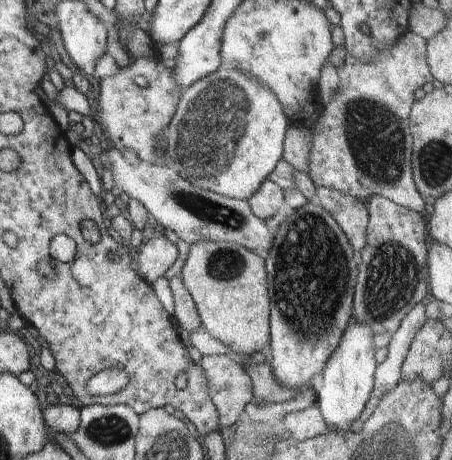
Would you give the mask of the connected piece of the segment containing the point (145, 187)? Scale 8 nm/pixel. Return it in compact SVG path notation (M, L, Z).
M113 147L111 151L103 152L108 153L112 163L111 171L113 172L116 187L122 193L127 193L130 198L139 201L141 205L145 206L145 209L151 212L151 215L155 217L158 223L165 229L175 231L180 239L183 239L189 245L201 242L233 242L251 251L255 251L259 247L261 249L270 249L272 246L271 239L274 236L267 230L265 221L254 214L247 200L236 200L235 198L228 198L227 196L198 188L196 185L188 183L186 179L183 179L174 169L169 168L167 165L158 166L157 164L148 164L141 161L137 164L127 163L116 147Z

